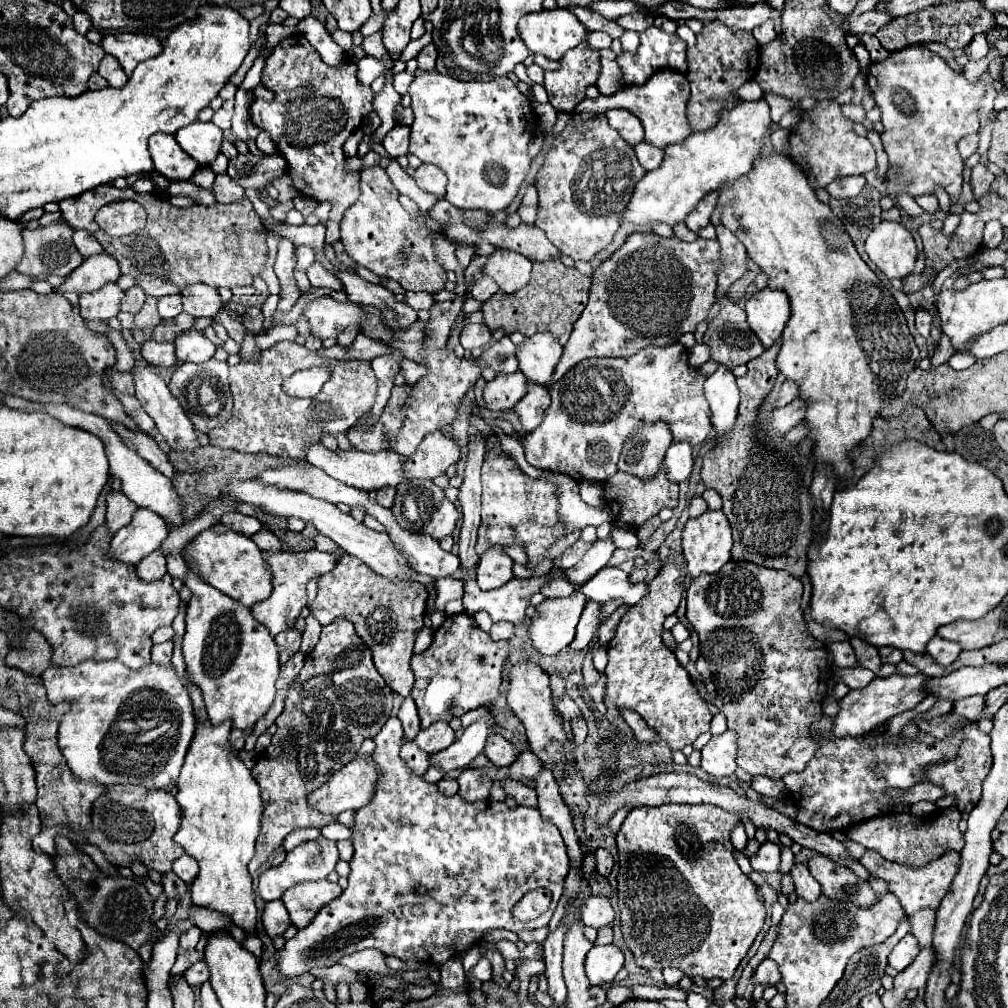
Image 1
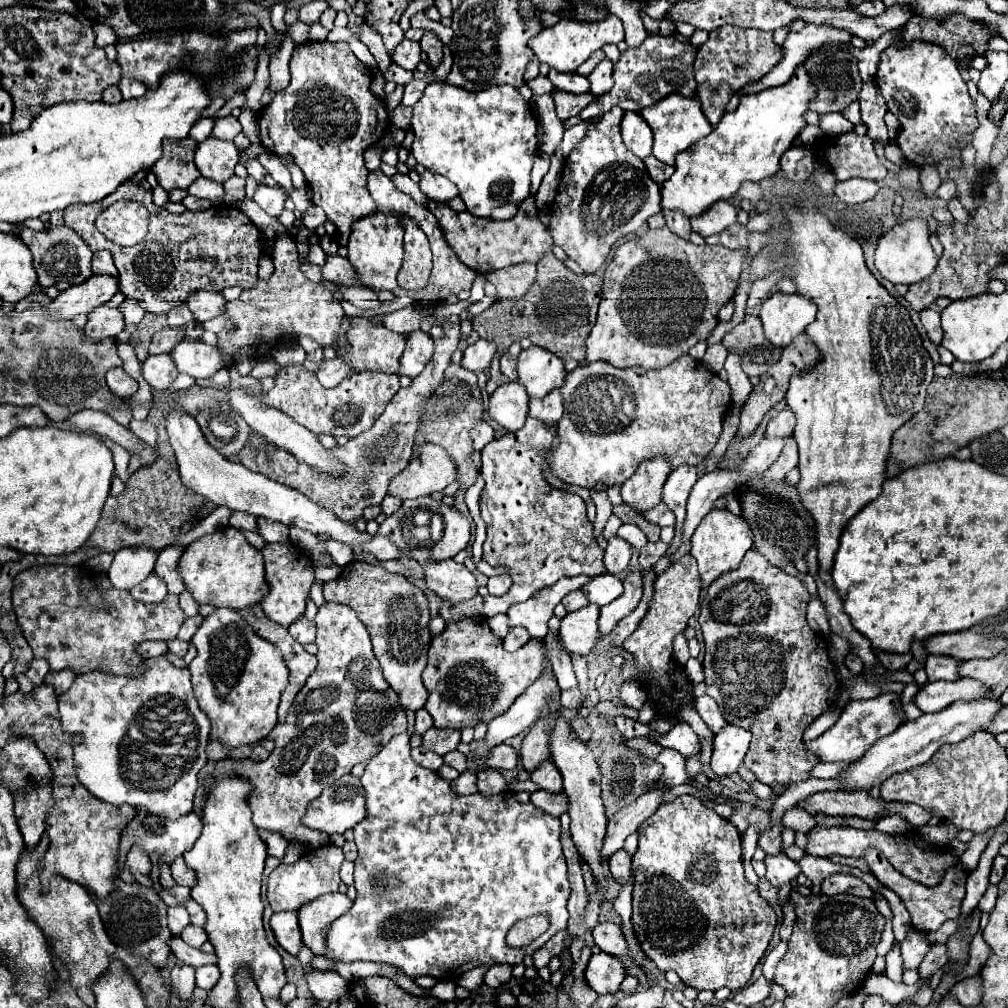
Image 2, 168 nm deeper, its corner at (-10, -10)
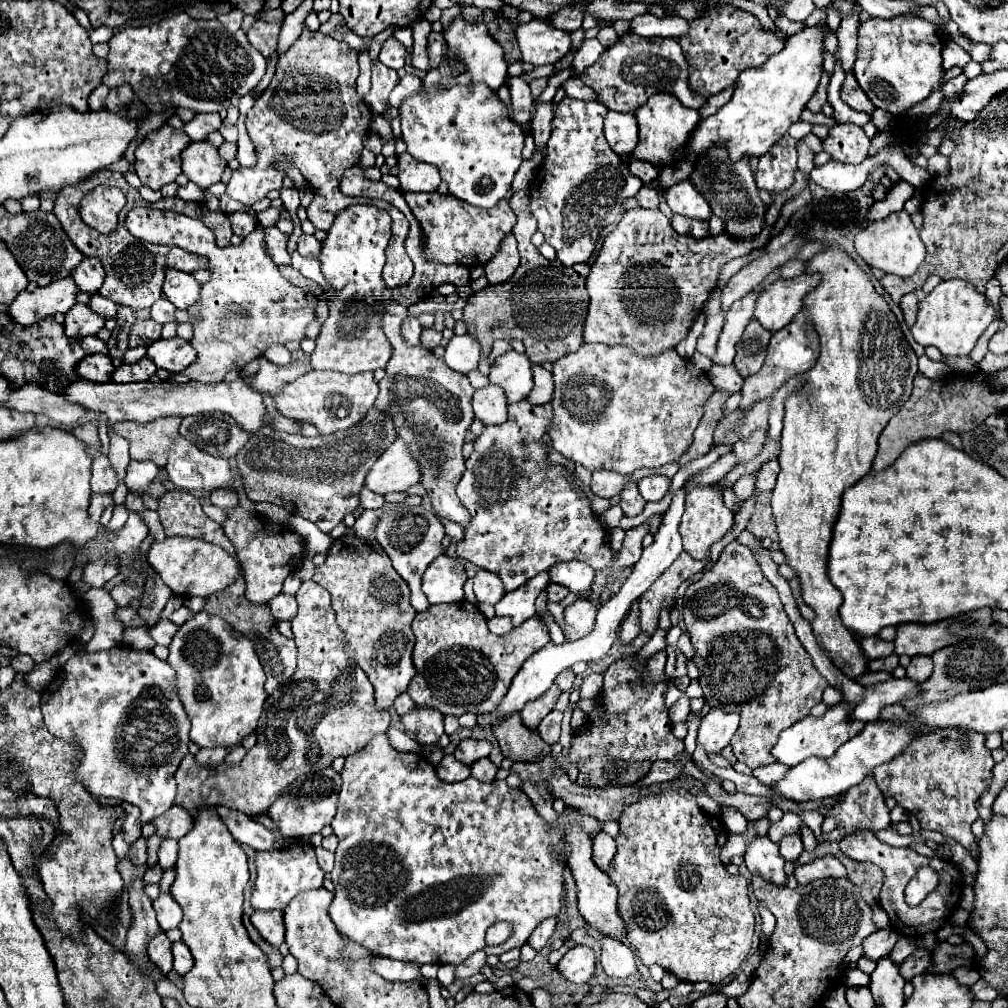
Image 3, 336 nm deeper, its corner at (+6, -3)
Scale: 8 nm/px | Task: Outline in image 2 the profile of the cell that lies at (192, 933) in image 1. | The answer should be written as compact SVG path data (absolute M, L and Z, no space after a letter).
M188 924L184 930L182 930L182 940L186 942L186 944L190 944L192 948L200 948L208 938L206 938L206 932L204 932L204 928L200 928L200 926L194 926L194 924Z

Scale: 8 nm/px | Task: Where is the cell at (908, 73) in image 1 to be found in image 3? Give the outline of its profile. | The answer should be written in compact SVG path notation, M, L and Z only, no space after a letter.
M900 15L894 19L868 19L858 29L858 57L854 75L868 99L892 113L904 125L908 111L924 101L932 91L942 89L942 39L936 27L920 17Z

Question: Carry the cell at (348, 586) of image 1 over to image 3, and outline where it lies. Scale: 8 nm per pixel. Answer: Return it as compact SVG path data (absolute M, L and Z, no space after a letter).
M338 537L328 549L326 561L314 571L312 581L330 591L338 625L354 649L356 663L374 685L376 709L390 709L414 677L414 633L410 625L416 611L410 605L408 583L396 573L386 553L376 553L370 543L358 537Z

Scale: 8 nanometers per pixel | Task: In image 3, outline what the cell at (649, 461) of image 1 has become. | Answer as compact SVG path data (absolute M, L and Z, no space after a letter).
M628 481L628 485L624 485L618 505L622 507L626 517L636 517L636 515L640 515L644 511L646 501L644 501L644 497L640 497L636 481Z

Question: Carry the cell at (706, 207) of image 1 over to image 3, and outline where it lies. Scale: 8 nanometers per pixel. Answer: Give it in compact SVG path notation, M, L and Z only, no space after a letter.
M682 181L674 187L670 187L666 191L666 203L670 205L672 213L678 213L678 215L704 219L704 221L710 219L710 215L712 215L708 201L704 201L700 191L690 181Z

